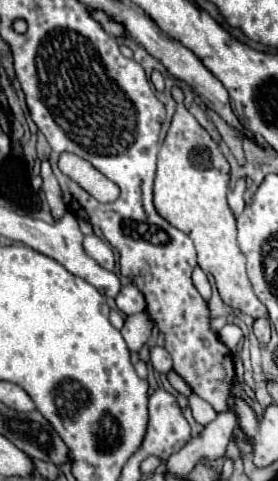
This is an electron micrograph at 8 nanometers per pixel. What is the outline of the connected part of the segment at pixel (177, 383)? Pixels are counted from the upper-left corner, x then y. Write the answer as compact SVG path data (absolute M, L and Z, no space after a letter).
M168 372L166 376L168 376L168 382L172 384L172 388L174 388L176 392L180 392L180 394L182 394L182 396L186 396L186 398L192 394L190 386L188 386L188 384L186 384L186 382L176 374L176 372Z

